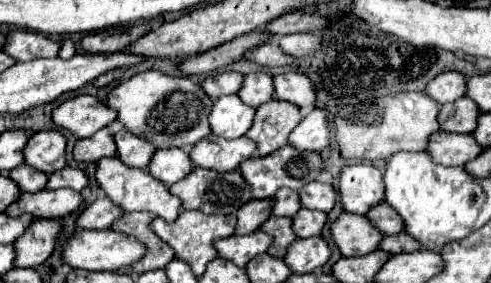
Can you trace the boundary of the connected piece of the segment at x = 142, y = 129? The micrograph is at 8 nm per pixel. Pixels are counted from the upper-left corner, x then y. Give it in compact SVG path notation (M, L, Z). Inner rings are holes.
M161 71L139 73L117 85L105 101L119 113L119 121L135 135L147 139L157 149L191 147L195 141L211 135L207 115L211 113L213 99L203 93L201 85L189 77L173 77Z

